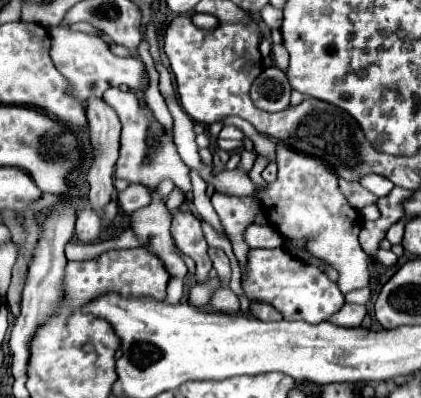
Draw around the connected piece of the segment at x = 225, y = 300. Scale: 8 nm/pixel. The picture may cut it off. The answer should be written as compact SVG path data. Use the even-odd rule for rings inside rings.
M219 288L209 300L209 306L217 312L239 312L240 303L237 295L230 288Z

